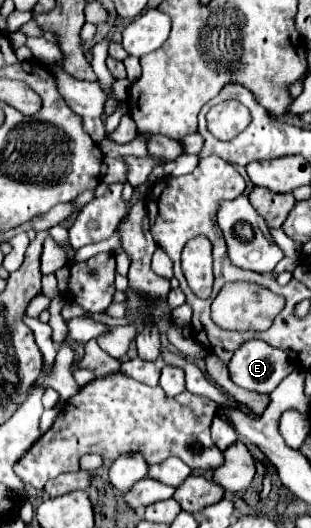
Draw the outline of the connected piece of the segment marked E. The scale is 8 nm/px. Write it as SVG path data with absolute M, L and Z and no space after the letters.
M260 339L244 341L232 355L230 379L248 391L272 393L280 381L294 371L288 355Z

